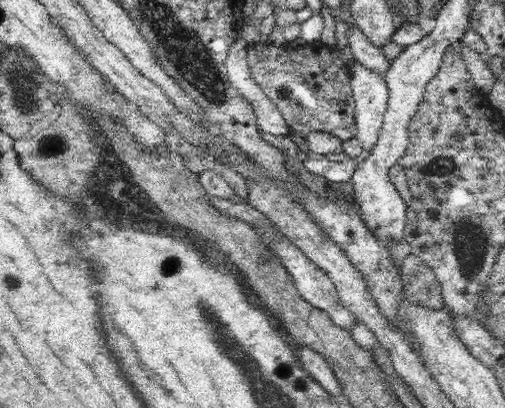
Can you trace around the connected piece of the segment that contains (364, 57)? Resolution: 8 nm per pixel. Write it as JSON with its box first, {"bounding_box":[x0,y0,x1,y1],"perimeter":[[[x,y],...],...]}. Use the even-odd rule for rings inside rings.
{"bounding_box":[346,25,389,79],"perimeter":[[[351,25],[346,33],[354,60],[373,70],[373,73],[381,73],[385,79],[384,76],[389,70],[389,60],[384,56],[382,48],[373,46],[357,25]]]}

